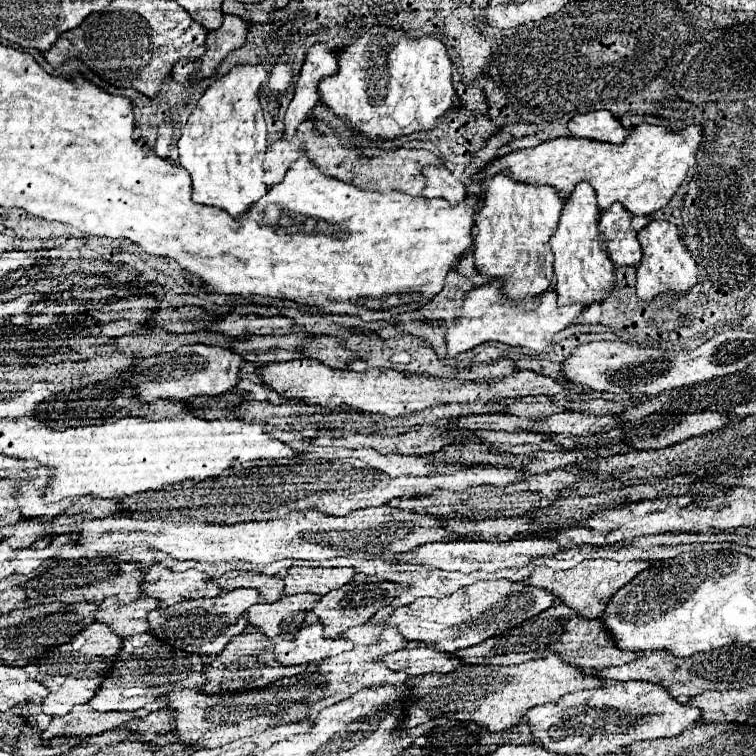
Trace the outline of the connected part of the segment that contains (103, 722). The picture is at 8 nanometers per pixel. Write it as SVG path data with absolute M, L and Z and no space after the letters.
M78 705L66 717L72 723L72 727L70 727L72 735L78 733L80 737L100 735L100 733L116 729L128 721L128 713L96 713L90 709L90 705Z

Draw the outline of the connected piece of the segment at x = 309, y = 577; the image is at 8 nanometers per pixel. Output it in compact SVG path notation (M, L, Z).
M290 567L284 571L284 595L314 593L326 595L340 585L346 585L354 577L354 569L312 569L312 567Z

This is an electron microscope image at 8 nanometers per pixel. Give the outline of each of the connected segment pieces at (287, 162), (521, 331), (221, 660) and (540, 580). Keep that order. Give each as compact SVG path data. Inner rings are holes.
M308 119L304 125L298 125L298 131L292 139L278 139L274 141L264 159L264 183L266 187L274 187L280 183L286 175L286 169L298 159L306 157L316 165L324 175L334 177L338 181L350 183L358 189L372 189L378 193L388 191L402 191L408 195L420 195L420 189L424 187L424 177L420 177L420 169L424 165L440 165L440 159L434 157L432 151L426 149L378 149L378 147L354 147L344 149L338 145L338 139L334 137L334 131L328 127L328 123L318 119Z
M490 281L482 287L472 289L462 303L462 313L458 315L458 319L452 323L452 327L448 327L444 341L446 341L446 357L456 357L460 353L466 353L474 347L478 347L480 343L486 341L498 341L504 345L512 345L512 347L528 347L532 351L544 351L546 345L552 343L552 337L566 329L568 325L572 325L578 315L582 313L582 305L566 305L566 307L558 307L556 305L556 291L550 289L548 293L544 293L546 297L540 299L540 305L532 311L524 311L524 309L516 309L514 305L508 305L508 301L504 301L504 295L500 293L500 285L498 281Z
M248 629L246 633L232 637L222 653L206 661L206 683L200 687L200 691L210 695L226 695L248 689L262 689L274 681L290 677L294 665L304 665L304 669L310 669L310 673L313 673L322 661L310 663L310 656L299 656L299 642L294 639L295 636L296 634L280 633L270 638L262 637L258 629Z
M588 559L588 561L582 561L580 565L576 565L574 569L568 569L568 571L554 571L548 567L536 567L528 575L526 585L540 587L540 589L552 593L558 603L568 605L582 619L596 619L604 611L608 597L612 597L612 593L616 589L620 589L622 585L632 581L632 577L636 577L640 571L644 571L648 567L650 567L648 561L618 563L618 561L610 561L610 559Z

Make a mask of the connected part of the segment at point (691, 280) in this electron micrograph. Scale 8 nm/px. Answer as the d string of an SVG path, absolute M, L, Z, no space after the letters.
M652 221L638 233L640 245L642 245L642 261L636 271L636 293L644 303L652 303L658 295L668 293L674 299L680 299L684 293L688 293L698 277L696 277L696 263L688 249L682 245L682 239L678 235L676 225L666 221Z

